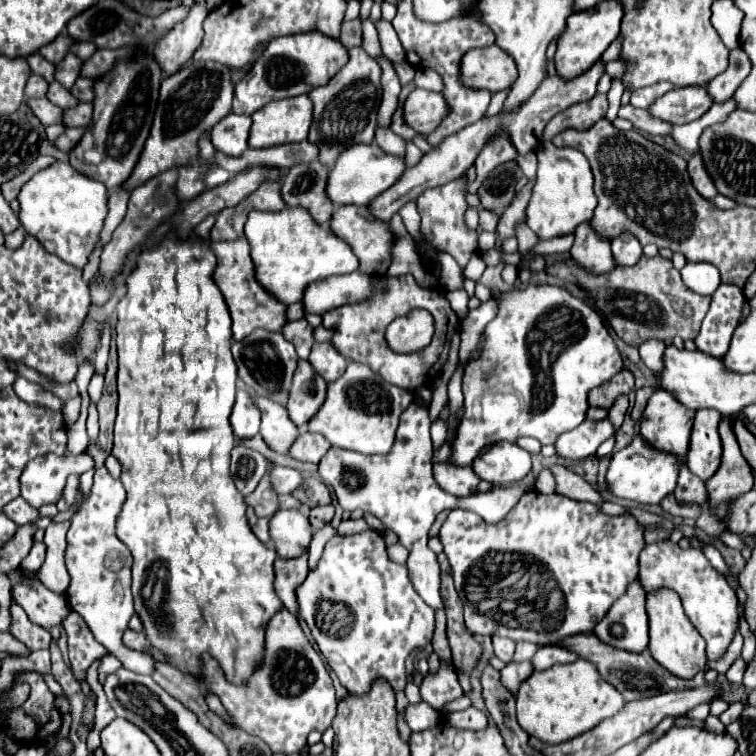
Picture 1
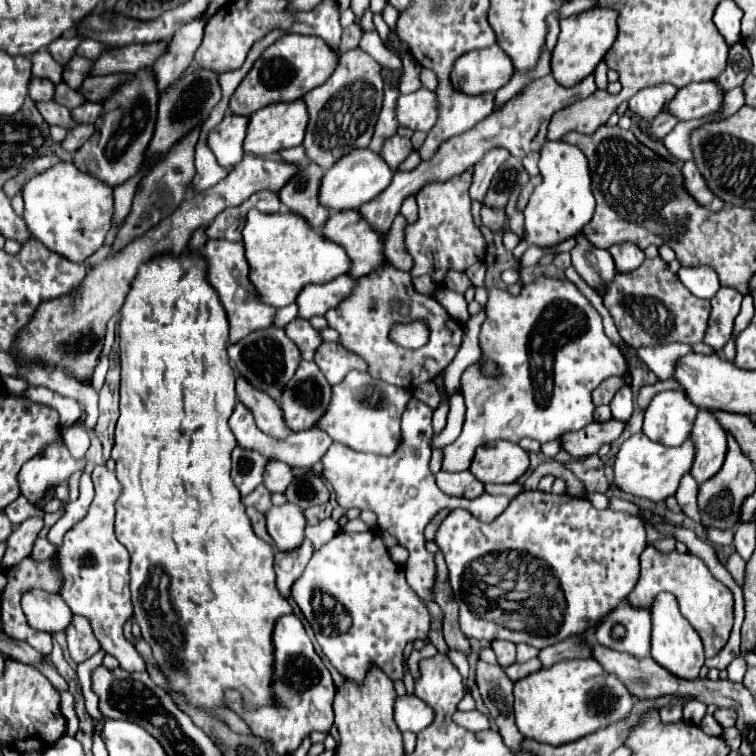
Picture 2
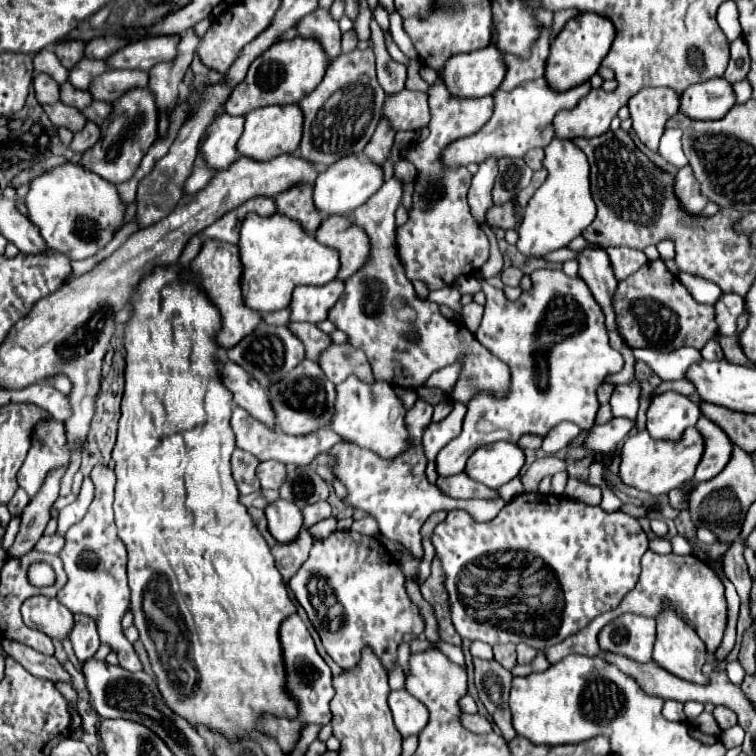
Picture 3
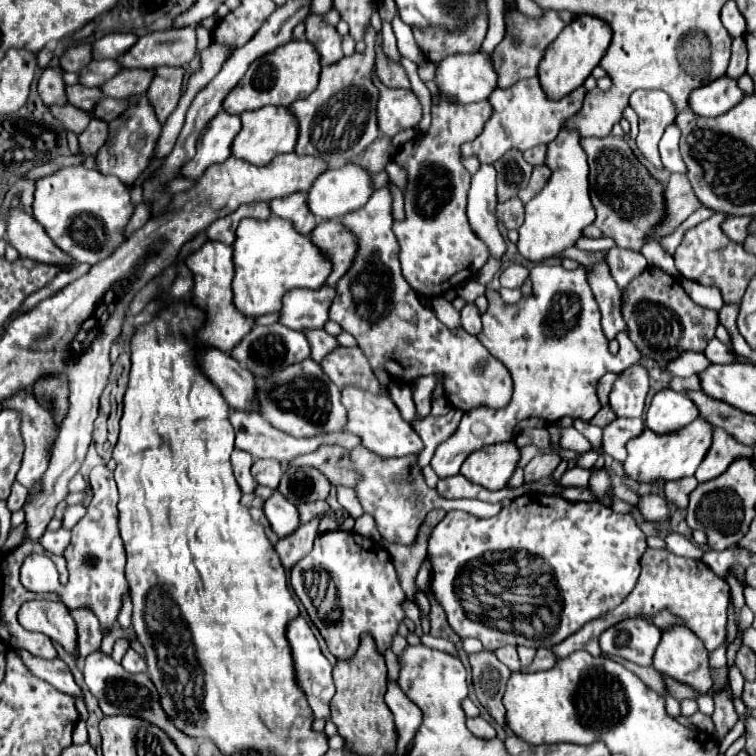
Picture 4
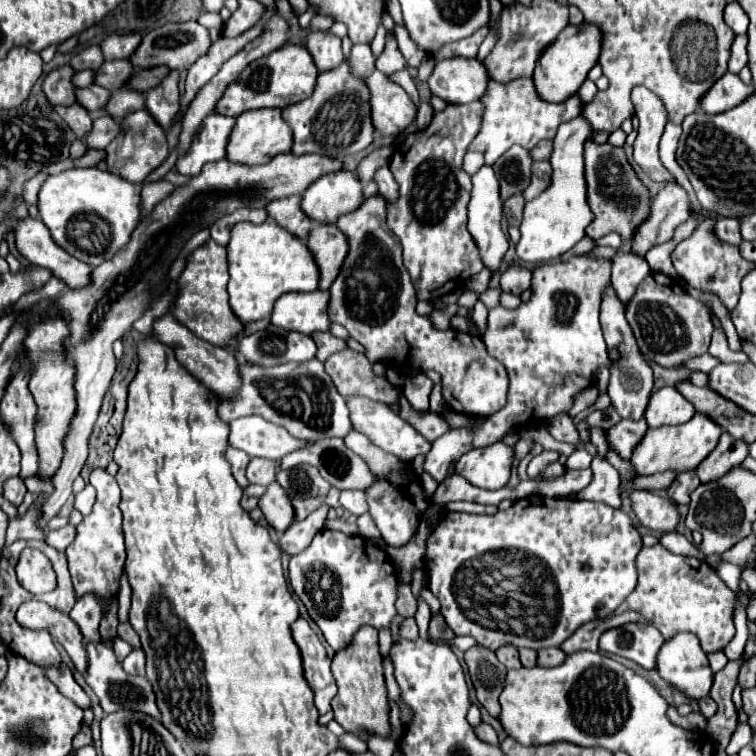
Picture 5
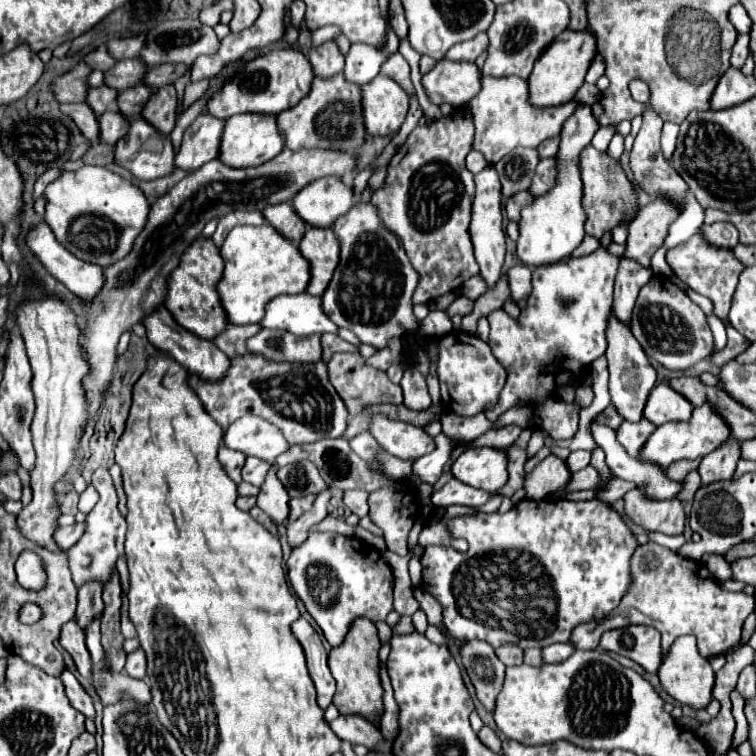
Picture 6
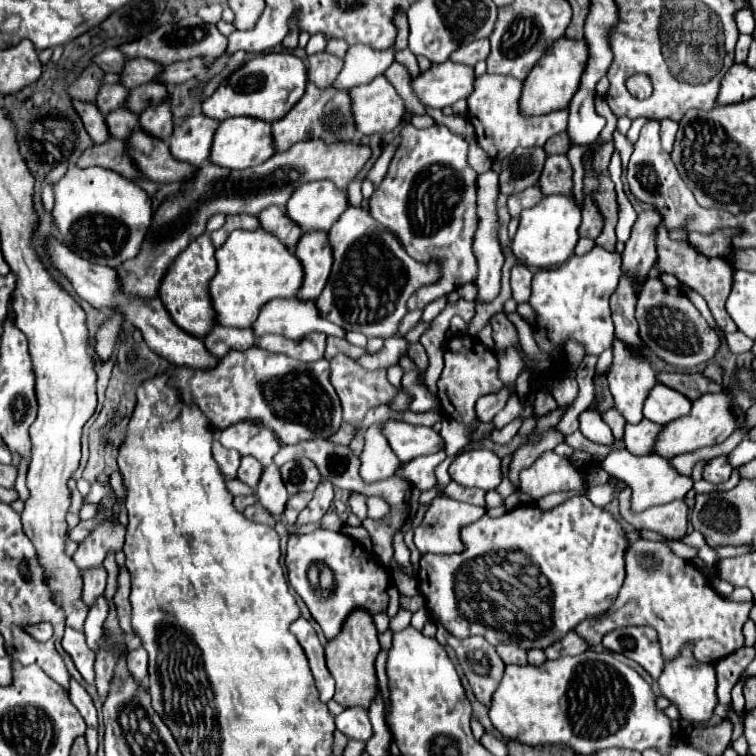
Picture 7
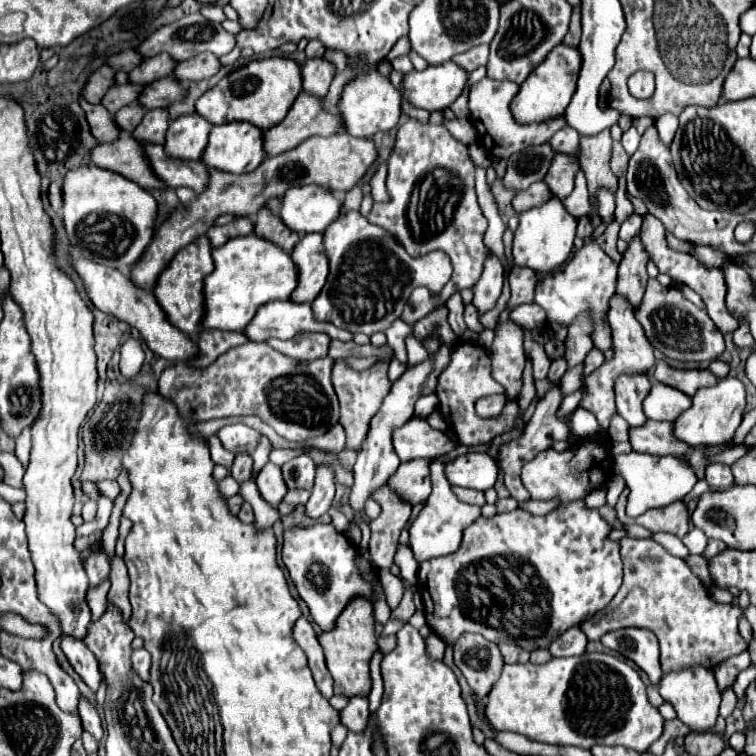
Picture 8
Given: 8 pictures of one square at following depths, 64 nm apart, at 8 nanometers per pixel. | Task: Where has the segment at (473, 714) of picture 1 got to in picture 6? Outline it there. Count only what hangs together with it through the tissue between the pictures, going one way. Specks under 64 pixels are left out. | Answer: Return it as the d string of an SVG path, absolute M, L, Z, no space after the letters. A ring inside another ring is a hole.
M484 726L484 728L478 732L478 738L480 738L480 742L482 742L482 744L486 744L490 750L500 752L500 738L496 736L496 732L494 732L492 728Z

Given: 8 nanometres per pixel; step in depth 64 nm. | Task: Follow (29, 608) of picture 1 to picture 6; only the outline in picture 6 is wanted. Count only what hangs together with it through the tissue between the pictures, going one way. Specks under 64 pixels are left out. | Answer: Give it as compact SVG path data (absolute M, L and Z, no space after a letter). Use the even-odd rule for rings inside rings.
M24 604L24 606L20 608L20 620L22 620L24 624L34 624L34 622L38 622L40 618L42 618L40 606L36 606L36 604ZM66 622L62 628L60 628L60 644L62 648L72 656L78 672L90 680L92 676L92 660L90 660L90 654L88 654L88 648L84 644L84 630L80 626L76 626L76 622Z

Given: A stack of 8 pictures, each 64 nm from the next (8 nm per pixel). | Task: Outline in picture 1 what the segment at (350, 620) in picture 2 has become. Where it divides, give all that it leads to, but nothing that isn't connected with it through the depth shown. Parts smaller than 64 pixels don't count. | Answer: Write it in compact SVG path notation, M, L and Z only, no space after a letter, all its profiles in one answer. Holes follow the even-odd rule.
M366 530L366 532L354 534L354 536L338 536L338 534L332 536L330 542L328 542L326 548L324 548L324 554L322 554L322 558L320 558L320 562L318 562L318 568L316 568L314 572L310 572L308 578L298 586L296 596L298 596L298 604L300 604L300 614L302 614L304 622L310 626L310 632L312 632L312 636L314 636L314 640L316 640L316 644L318 644L322 656L328 660L328 664L330 664L330 668L336 672L340 684L342 684L350 694L354 694L354 696L366 694L366 692L370 690L370 686L372 686L378 678L384 678L384 680L394 688L394 692L404 690L404 686L406 686L406 682L408 682L408 676L406 676L406 658L408 658L416 648L424 648L424 646L430 644L432 634L434 634L434 612L432 612L432 608L416 594L416 590L414 590L414 586L412 586L412 582L410 582L410 578L408 578L408 568L406 568L406 566L400 566L400 564L396 564L396 562L392 562L392 560L388 558L386 546L384 546L384 538L382 538L380 532Z

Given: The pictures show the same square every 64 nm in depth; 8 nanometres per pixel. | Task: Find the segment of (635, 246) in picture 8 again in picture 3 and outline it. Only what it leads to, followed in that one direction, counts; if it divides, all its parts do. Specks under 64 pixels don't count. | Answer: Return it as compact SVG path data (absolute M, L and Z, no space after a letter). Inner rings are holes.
M688 164L684 168L680 168L680 172L676 174L676 196L688 212L698 214L708 204L708 198L704 198L700 194L700 184L696 182L692 168Z

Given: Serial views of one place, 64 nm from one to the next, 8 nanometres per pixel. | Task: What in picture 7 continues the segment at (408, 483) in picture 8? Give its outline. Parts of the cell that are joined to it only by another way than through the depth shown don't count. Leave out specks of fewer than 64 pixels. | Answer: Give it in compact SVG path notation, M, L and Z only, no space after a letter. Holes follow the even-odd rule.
M438 450L436 454L414 458L398 470L398 476L408 480L412 486L416 486L422 492L430 490L436 484L436 476L434 476L436 464L440 464L444 458L446 458L444 450Z

